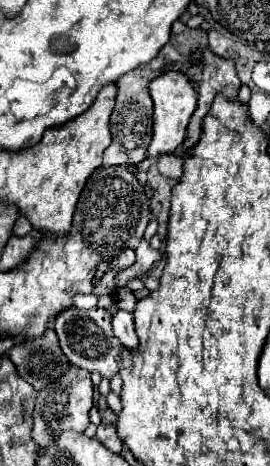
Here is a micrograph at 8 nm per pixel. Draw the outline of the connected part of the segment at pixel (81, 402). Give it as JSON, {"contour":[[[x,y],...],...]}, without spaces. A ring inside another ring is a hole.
{"contour":[[[70,365],[68,371],[60,375],[60,379],[52,381],[52,385],[46,385],[44,389],[38,391],[36,407],[34,407],[34,431],[32,431],[36,445],[52,445],[56,441],[56,437],[66,429],[84,431],[90,423],[90,419],[88,419],[90,407],[92,407],[90,373]]]}

